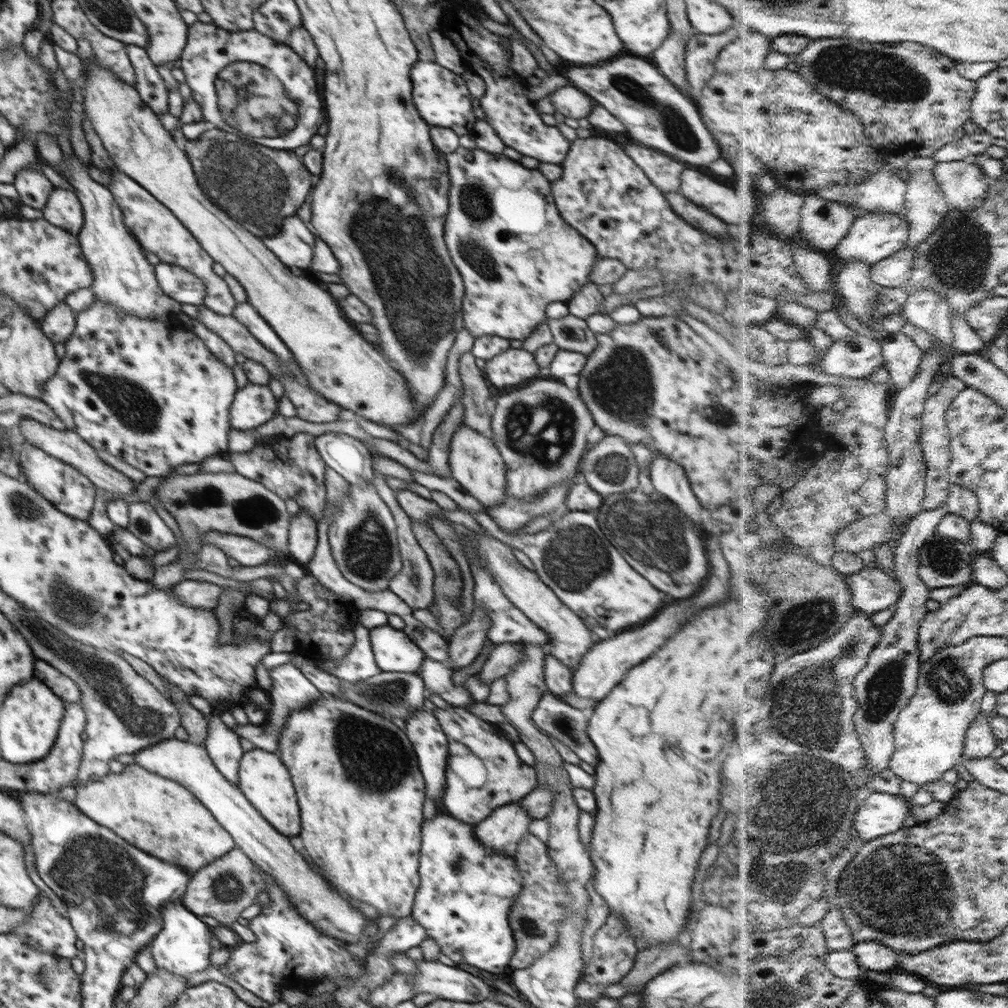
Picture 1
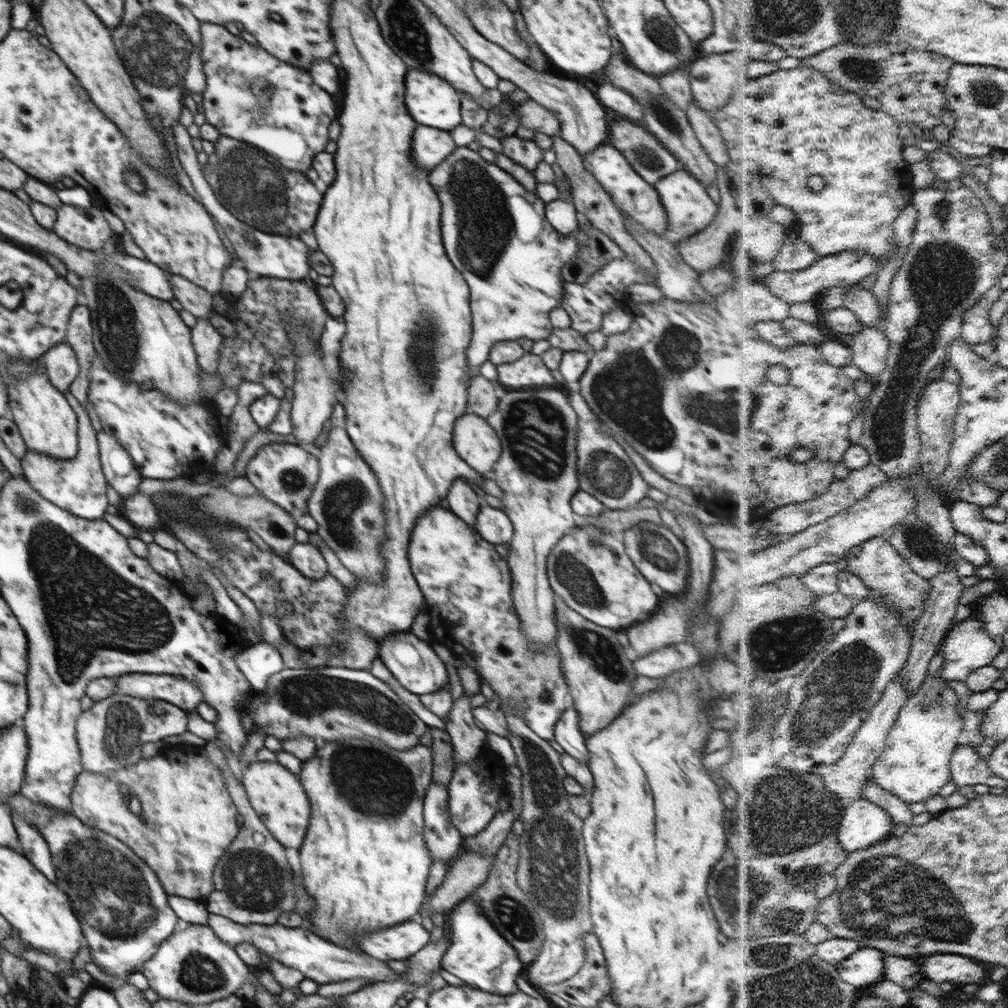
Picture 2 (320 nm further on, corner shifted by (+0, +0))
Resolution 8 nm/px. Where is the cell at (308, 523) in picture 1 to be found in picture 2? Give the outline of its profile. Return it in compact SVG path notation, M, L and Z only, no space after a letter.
M296 543L288 552L287 560L304 576L311 579L327 575L327 562L318 547L312 543Z

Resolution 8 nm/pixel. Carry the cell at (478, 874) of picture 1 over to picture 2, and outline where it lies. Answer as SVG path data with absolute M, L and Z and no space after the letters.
M463 899L446 913L451 943L441 960L441 968L458 976L466 985L494 995L511 995L519 988L517 976L526 968L514 947L486 919L477 902Z

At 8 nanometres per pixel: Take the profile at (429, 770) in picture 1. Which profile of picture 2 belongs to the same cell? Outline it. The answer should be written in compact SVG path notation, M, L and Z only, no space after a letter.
M431 781L423 801L423 836L431 859L450 864L464 848L464 836L451 823L448 789Z

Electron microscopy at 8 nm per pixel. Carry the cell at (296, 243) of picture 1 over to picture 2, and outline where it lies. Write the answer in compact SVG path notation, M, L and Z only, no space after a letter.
M177 122L173 126L173 136L176 141L176 150L178 152L178 159L184 169L184 172L190 177L194 190L200 198L200 203L207 209L207 212L214 216L216 222L224 230L226 238L232 244L238 260L244 264L244 270L249 275L254 274L256 277L274 277L288 280L305 281L305 276L310 272L310 253L308 246L300 240L298 237L281 236L253 230L250 232L248 226L244 226L244 223L235 218L233 214L225 208L224 205L218 201L218 198L213 194L210 183L206 182L206 178L203 174L203 168L196 158L197 152L192 147L192 137L188 135L186 127Z

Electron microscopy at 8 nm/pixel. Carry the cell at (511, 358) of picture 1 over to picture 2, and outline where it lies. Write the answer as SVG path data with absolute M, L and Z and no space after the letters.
M526 354L510 364L499 364L496 367L498 379L504 386L512 386L512 388L522 388L522 386L550 386L554 384L554 377L550 376L550 370L542 364L540 356L534 354Z

